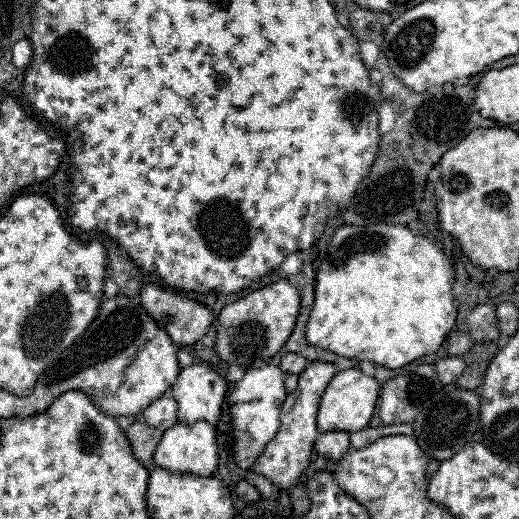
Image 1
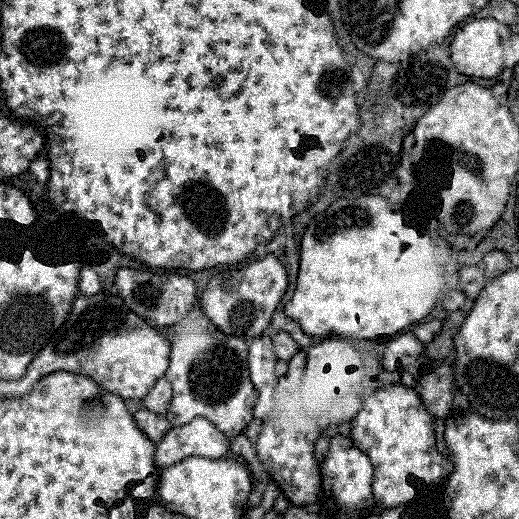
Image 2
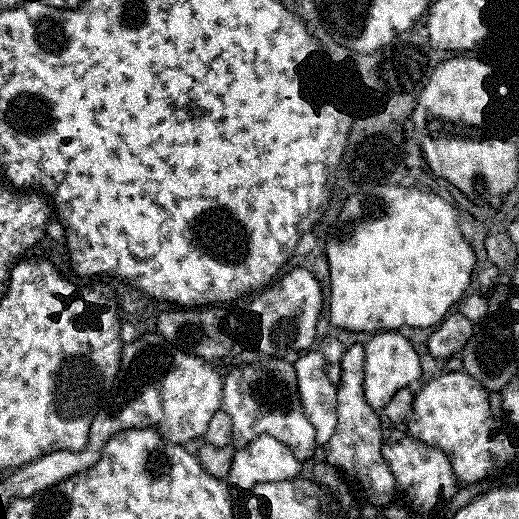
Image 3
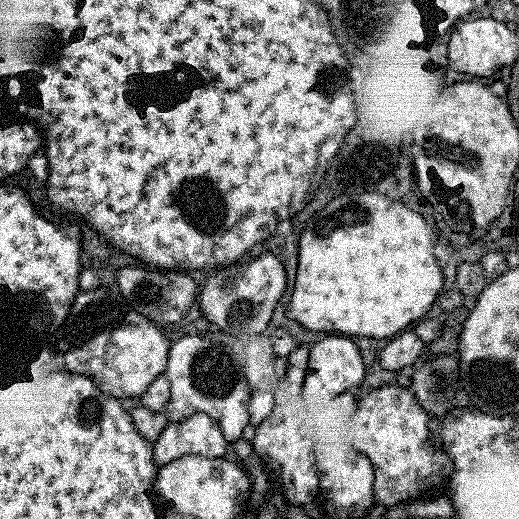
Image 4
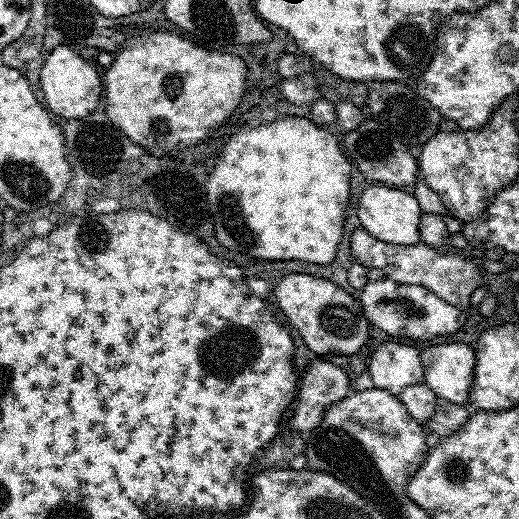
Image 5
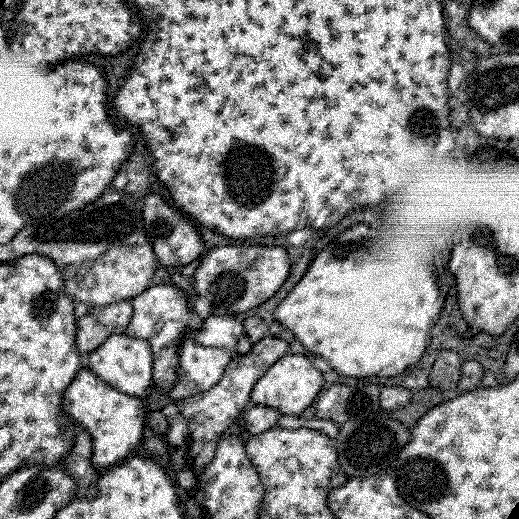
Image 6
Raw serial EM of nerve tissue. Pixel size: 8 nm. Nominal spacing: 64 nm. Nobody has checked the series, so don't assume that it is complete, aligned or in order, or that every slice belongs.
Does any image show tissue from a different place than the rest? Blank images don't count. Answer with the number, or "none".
none

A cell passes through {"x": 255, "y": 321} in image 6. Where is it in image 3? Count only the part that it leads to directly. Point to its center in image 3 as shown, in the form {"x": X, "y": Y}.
{"x": 334, "y": 350}

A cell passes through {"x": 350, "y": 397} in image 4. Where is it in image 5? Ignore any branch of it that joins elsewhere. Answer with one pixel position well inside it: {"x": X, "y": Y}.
{"x": 434, "y": 231}

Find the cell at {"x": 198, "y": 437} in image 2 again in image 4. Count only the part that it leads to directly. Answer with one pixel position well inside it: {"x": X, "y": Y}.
{"x": 201, "y": 436}

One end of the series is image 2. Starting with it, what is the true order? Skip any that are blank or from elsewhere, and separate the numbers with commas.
2, 4, 3, 6, 1, 5

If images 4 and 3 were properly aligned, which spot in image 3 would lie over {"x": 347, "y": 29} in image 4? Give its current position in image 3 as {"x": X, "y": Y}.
{"x": 328, "y": 33}

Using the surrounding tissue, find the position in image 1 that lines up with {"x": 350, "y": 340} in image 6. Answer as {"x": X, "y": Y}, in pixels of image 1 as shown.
{"x": 385, "y": 337}

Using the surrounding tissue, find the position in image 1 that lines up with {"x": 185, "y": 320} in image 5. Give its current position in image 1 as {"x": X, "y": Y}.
{"x": 262, "y": 186}

